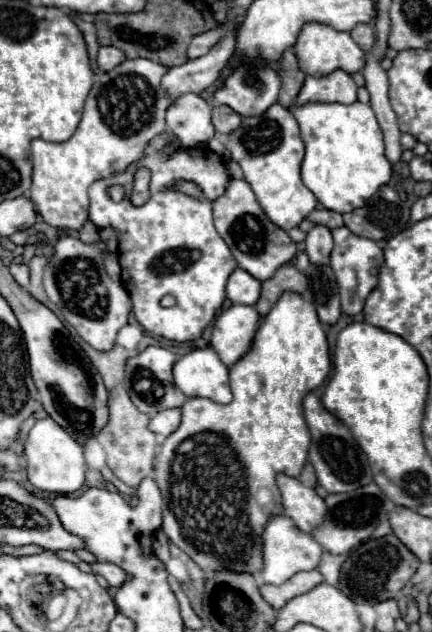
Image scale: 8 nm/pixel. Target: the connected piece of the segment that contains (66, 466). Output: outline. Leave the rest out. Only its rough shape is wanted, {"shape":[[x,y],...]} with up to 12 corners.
{"shape":[[52,417],[26,439],[28,479],[46,493],[84,485],[84,447]]}

